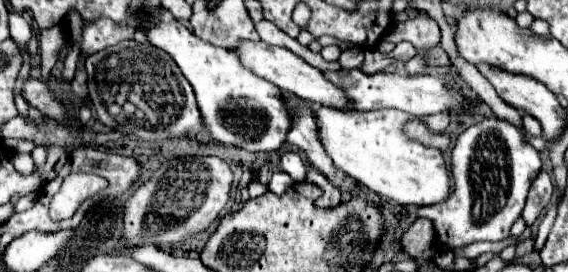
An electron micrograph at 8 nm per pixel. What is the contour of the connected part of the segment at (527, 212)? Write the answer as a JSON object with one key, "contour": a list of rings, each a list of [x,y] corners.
{"contour":[[[540,173],[532,187],[530,187],[530,193],[528,193],[528,199],[526,199],[526,207],[522,211],[522,219],[526,223],[526,227],[530,227],[538,217],[540,213],[544,211],[544,207],[550,203],[550,197],[552,197],[552,179],[548,177],[548,173]]]}

